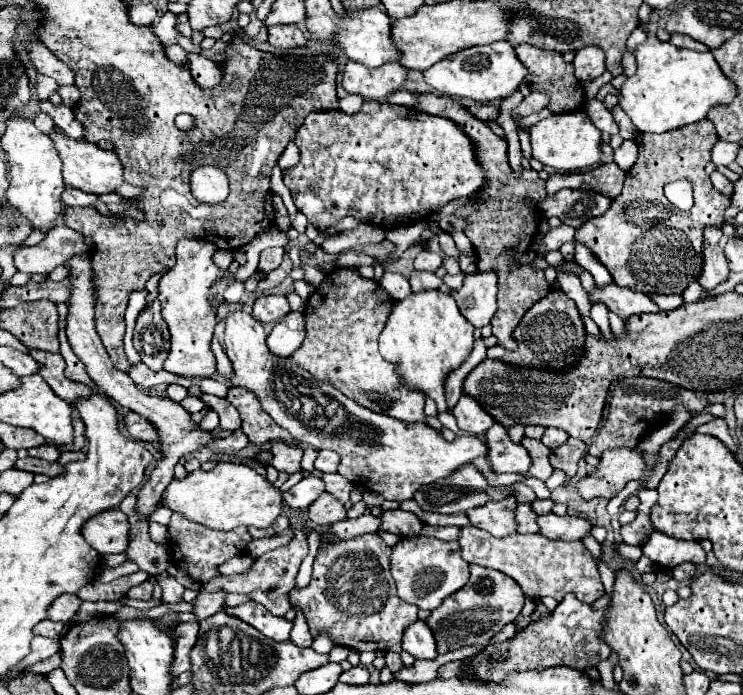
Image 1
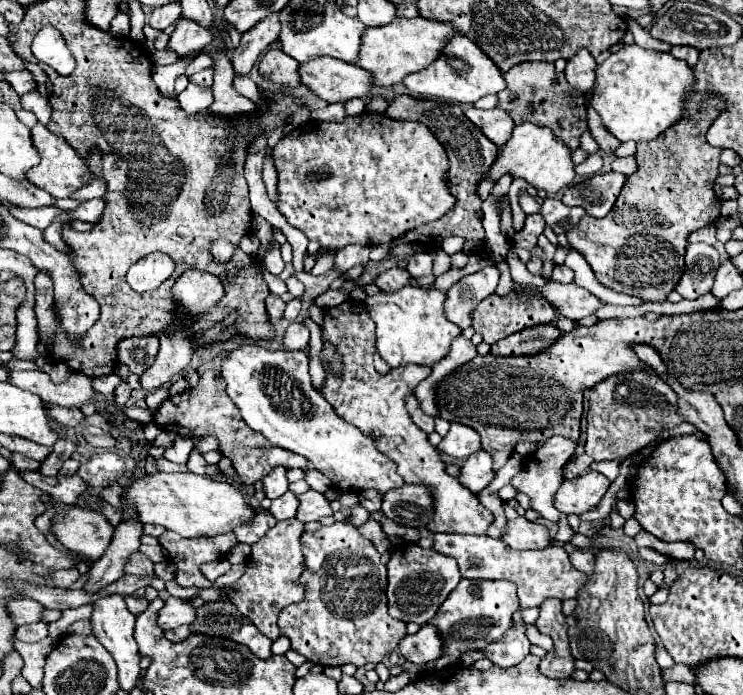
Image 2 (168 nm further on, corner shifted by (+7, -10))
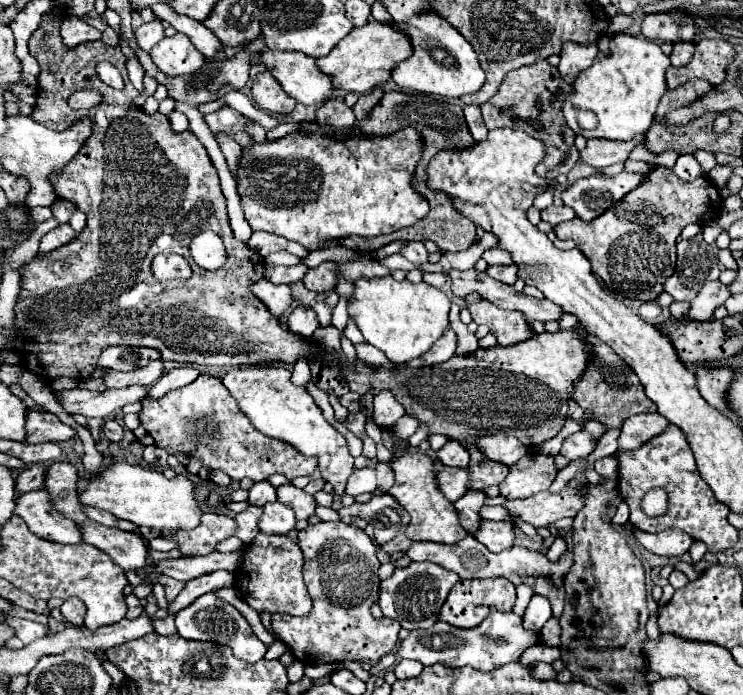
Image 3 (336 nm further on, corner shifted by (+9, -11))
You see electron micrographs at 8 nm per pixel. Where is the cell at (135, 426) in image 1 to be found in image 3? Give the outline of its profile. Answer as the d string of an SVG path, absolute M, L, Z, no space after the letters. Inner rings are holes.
M29 410L27 434L29 442L63 442L77 436L77 432L71 426L65 426L55 414L39 410Z

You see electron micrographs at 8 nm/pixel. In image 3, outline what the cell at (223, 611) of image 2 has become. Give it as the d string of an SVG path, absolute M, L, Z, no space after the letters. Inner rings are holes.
M213 592L203 594L193 604L183 608L175 616L175 624L177 624L179 636L183 636L187 640L211 640L217 644L227 644L233 650L233 654L245 662L259 662L259 660L263 660L263 656L267 652L267 646L255 636L255 632L251 630L247 620L231 604L219 600Z

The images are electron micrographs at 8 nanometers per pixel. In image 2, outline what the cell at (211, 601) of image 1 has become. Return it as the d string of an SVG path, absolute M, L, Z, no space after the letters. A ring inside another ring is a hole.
M169 597L165 601L165 607L157 613L157 625L163 631L175 629L179 625L191 625L193 615L195 615L195 607L191 607L189 603L181 601L177 597Z

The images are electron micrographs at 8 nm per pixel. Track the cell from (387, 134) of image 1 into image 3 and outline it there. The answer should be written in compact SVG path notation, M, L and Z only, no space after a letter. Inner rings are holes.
M415 128L391 136L351 134L345 140L297 130L243 152L237 192L253 230L265 230L317 250L325 240L391 234L427 216L429 204L413 188L423 138Z

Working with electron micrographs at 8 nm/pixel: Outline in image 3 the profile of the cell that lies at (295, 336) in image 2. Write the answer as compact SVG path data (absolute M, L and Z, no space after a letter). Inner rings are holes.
M297 306L297 308L291 312L287 326L289 326L289 332L293 332L293 334L297 334L297 336L303 336L303 338L309 338L309 336L317 330L319 322L317 322L315 312L313 312L311 308Z

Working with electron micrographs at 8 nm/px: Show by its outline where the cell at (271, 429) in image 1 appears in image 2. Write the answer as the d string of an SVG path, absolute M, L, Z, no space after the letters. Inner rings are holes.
M203 371L195 387L167 397L161 407L153 413L153 423L163 431L171 431L179 437L215 437L219 441L219 451L231 459L243 485L253 485L261 481L275 467L285 469L307 469L309 461L297 453L285 451L269 443L261 433L255 433L239 415L237 405L225 393L223 377L217 371Z

